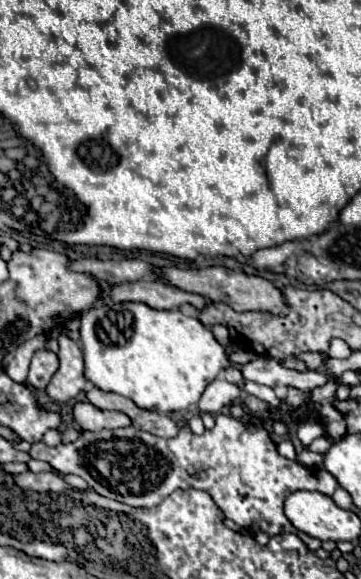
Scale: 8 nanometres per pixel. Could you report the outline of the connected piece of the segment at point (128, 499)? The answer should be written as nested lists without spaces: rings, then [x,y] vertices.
[[[217,413],[215,427],[203,435],[193,435],[187,427],[175,439],[155,437],[135,427],[115,431],[83,431],[75,443],[47,447],[35,443],[29,451],[33,459],[47,461],[59,473],[83,477],[99,495],[115,499],[131,507],[155,507],[175,489],[201,489],[211,495],[225,517],[249,531],[263,531],[269,537],[279,533],[295,533],[309,551],[321,547],[319,539],[311,539],[295,529],[283,513],[283,501],[295,491],[319,491],[333,495],[337,479],[325,469],[309,469],[297,461],[277,453],[275,443],[261,423],[243,423],[231,415]]]

